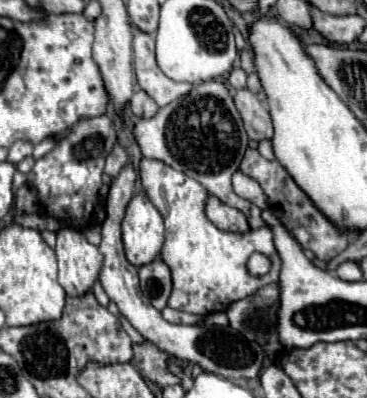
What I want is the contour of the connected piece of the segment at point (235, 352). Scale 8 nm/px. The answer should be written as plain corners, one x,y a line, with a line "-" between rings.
129,159
129,163
125,165
125,169
121,169
121,173
117,177
113,177
111,187
109,187
109,195
107,195
107,219
103,223
101,229
101,243
99,243
99,251
103,255
103,267
99,273
99,281
105,289
105,293
109,295
111,301
117,303
121,315
151,343
155,343
159,349
167,351
169,355
181,359
181,361
189,361
189,363
197,363
201,365
205,371
209,373
217,373
221,377
229,377
229,379
251,379
257,377
265,359
265,351
261,345
257,345
255,341
247,341
245,337
241,337
235,329
231,327
195,327
195,325
171,325
169,321
165,321
161,317
161,313
157,309
153,309
153,305
149,305
149,299
141,293
139,289
139,279
137,279
137,267
129,265
125,251
123,251
123,241
121,241
121,221
125,215
125,207
133,197
133,189
135,189
135,181
137,181
137,171

